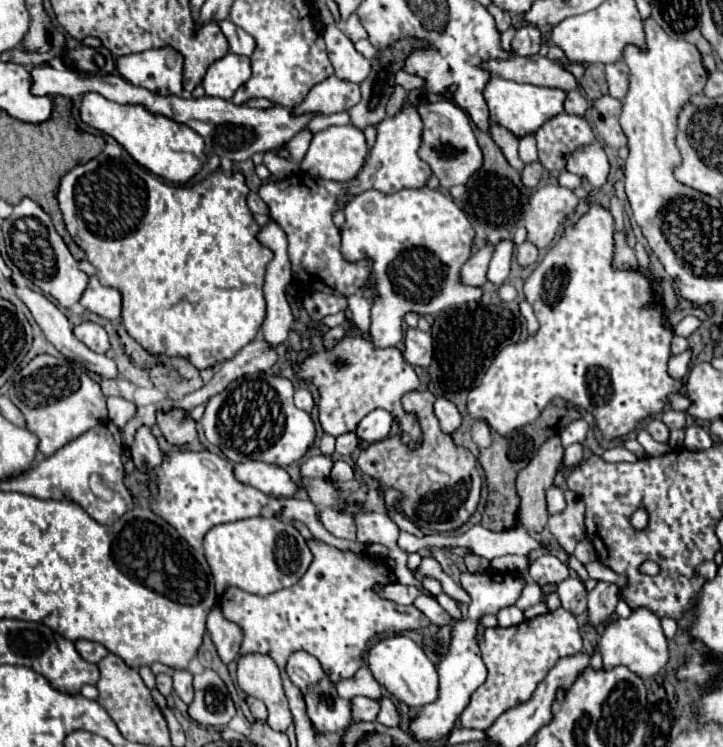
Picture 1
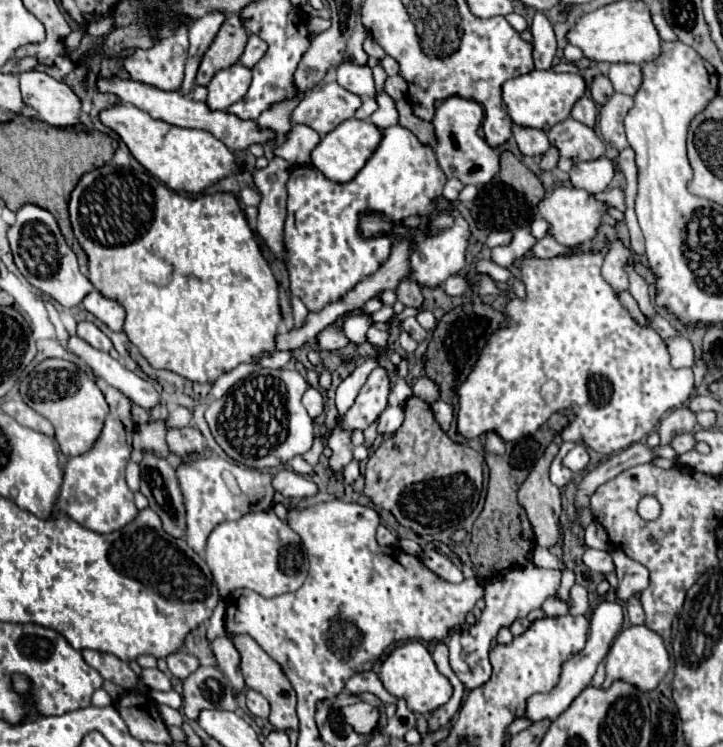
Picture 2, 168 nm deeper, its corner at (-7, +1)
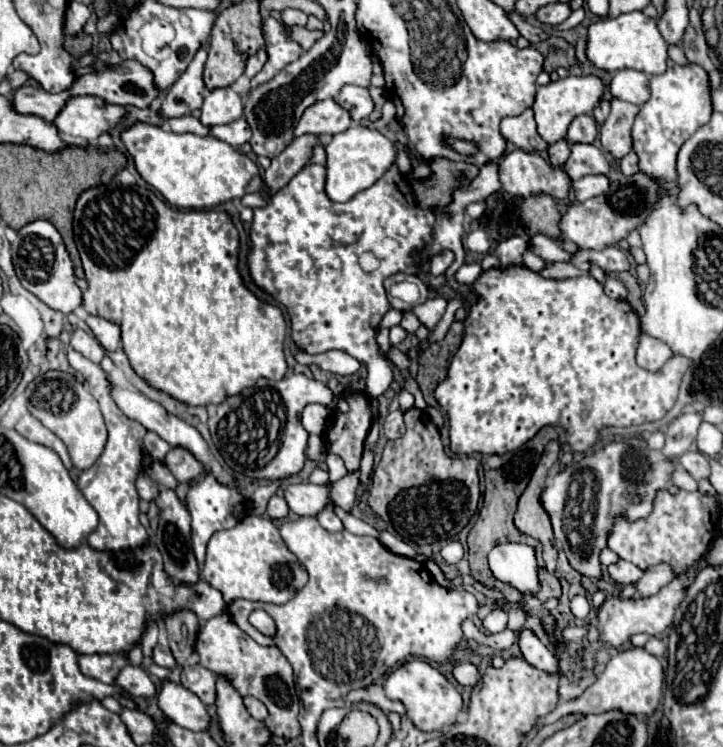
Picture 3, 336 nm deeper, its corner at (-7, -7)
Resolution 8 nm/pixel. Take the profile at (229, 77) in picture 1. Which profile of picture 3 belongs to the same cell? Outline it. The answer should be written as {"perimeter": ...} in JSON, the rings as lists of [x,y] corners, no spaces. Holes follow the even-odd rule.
{"perimeter":[[[228,86],[210,90],[204,98],[200,122],[204,126],[218,126],[230,124],[242,116],[242,98]]]}

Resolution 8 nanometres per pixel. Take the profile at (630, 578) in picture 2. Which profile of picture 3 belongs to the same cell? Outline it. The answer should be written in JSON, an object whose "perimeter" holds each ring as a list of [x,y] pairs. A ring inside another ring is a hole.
{"perimeter":[[[656,564],[644,572],[644,576],[636,582],[636,590],[642,596],[658,594],[658,590],[674,580],[674,570],[670,564]]]}

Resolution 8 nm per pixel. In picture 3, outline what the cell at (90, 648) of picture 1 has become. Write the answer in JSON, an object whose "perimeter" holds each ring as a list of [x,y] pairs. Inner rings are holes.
{"perimeter":[[[82,654],[78,658],[82,674],[104,684],[114,684],[114,674],[130,664],[126,654]]]}

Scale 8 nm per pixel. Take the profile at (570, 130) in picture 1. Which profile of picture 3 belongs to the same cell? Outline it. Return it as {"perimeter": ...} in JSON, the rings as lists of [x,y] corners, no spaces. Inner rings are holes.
{"perimeter":[[[570,144],[570,158],[564,164],[564,170],[572,180],[578,180],[588,174],[608,176],[608,162],[604,154],[594,144]]]}

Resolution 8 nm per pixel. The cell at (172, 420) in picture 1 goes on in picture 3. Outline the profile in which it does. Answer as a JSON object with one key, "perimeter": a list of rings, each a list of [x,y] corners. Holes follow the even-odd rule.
{"perimeter":[[[172,448],[166,454],[166,466],[182,484],[190,484],[204,472],[204,466],[188,450],[182,448]]]}

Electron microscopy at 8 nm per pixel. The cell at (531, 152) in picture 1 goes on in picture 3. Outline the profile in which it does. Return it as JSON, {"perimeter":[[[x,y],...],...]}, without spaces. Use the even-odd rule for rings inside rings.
{"perimeter":[[[526,108],[520,116],[504,118],[500,124],[500,132],[506,142],[512,142],[526,152],[544,152],[548,148],[548,144],[540,138],[536,130],[532,108]]]}

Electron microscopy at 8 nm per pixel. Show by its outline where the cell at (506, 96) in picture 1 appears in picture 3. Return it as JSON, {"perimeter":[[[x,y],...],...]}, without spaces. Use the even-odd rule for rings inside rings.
{"perimeter":[[[590,74],[590,76],[568,76],[564,80],[550,82],[546,86],[538,86],[536,98],[534,98],[534,114],[536,114],[536,124],[538,124],[538,134],[544,138],[544,142],[554,144],[562,138],[566,138],[566,130],[570,122],[580,116],[580,114],[590,114],[594,106],[600,102],[604,94],[604,82]]]}

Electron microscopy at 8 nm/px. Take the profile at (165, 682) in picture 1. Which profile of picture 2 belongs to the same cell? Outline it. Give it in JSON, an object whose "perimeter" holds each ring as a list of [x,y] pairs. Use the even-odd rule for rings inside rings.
{"perimeter":[[[154,668],[154,670],[142,670],[140,682],[146,684],[146,686],[150,686],[152,690],[164,690],[164,692],[172,690],[170,678],[164,672],[160,672],[158,668]]]}

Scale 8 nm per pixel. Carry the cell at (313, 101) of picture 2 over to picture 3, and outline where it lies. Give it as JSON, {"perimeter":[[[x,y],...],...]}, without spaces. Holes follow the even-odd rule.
{"perimeter":[[[322,100],[306,110],[294,130],[296,136],[302,134],[318,134],[318,136],[334,136],[344,132],[352,124],[350,114],[338,106],[334,100]]]}

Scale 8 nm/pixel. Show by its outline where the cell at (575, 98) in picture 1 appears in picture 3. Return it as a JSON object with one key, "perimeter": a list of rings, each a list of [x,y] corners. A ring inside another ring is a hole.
{"perimeter":[[[588,114],[574,118],[570,128],[568,128],[568,140],[572,144],[592,144],[596,140],[596,134],[598,134],[596,122]]]}

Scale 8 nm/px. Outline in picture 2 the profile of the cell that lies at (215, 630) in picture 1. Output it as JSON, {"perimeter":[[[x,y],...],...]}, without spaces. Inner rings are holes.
{"perimeter":[[[226,634],[214,638],[212,652],[214,652],[214,658],[218,662],[218,668],[228,676],[234,692],[244,690],[244,680],[240,674],[240,654],[238,654],[232,638],[228,638]]]}

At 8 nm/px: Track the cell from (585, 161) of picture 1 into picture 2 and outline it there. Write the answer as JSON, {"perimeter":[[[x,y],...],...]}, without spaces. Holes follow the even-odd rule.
{"perimeter":[[[606,156],[588,160],[588,162],[580,162],[572,166],[570,170],[570,182],[576,188],[588,190],[592,194],[606,190],[608,184],[612,182],[612,176],[614,176],[614,164]]]}

